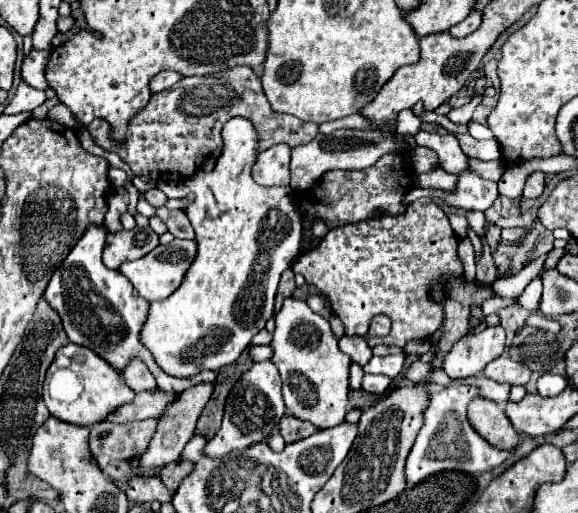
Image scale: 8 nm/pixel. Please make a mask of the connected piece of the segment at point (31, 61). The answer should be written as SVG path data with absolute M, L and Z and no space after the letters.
M32 50L30 56L24 58L22 78L24 78L32 88L38 88L38 90L46 90L46 88L48 88L48 82L46 82L46 78L44 78L48 54L50 54L50 50L46 50L46 52L36 52L36 50Z

